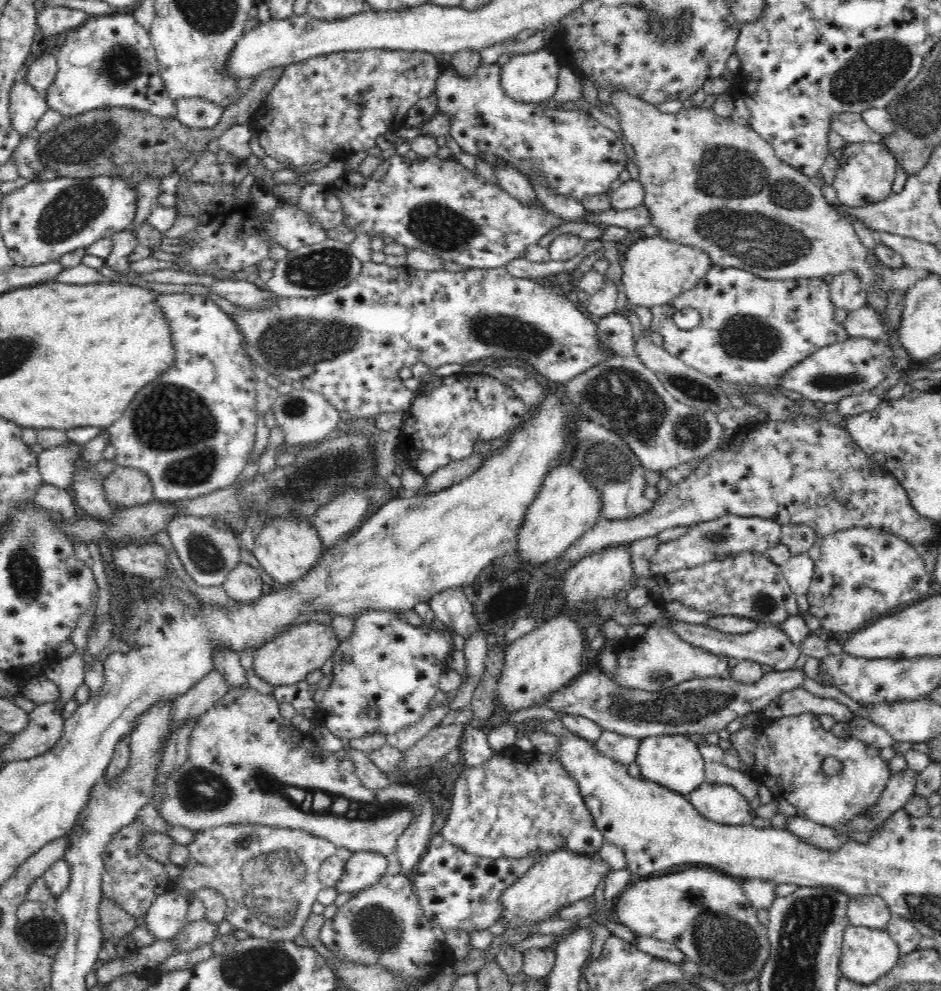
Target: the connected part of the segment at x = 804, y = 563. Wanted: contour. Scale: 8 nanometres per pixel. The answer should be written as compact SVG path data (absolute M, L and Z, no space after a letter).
M808 553L791 555L788 562L781 564L781 571L792 592L797 595L808 593L815 571L814 560Z

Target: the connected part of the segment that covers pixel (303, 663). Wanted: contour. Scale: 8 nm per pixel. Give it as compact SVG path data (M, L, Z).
M334 622L329 625L303 623L288 628L275 640L258 647L254 655L254 673L272 686L296 684L305 680L311 672L320 669L331 658L340 644L334 634Z

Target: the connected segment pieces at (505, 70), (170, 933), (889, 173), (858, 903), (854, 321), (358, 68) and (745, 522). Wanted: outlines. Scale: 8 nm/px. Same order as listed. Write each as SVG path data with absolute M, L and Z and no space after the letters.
M550 46L536 52L510 55L510 60L501 68L500 83L502 83L504 91L506 91L506 95L512 97L514 100L524 103L542 103L556 94L556 88L558 88L558 70L560 67L560 58L558 58L558 55L556 55L556 52Z
M171 889L153 900L146 921L156 940L172 940L184 930L189 903L184 895Z
M883 143L848 144L839 152L839 170L832 186L838 193L840 205L847 207L868 206L888 198L893 193L897 161Z
M860 895L850 899L847 906L847 917L850 925L865 926L873 929L884 929L892 912L886 901L876 895Z
M868 302L858 310L849 312L844 325L851 337L880 339L884 335L884 322L881 314Z
M378 48L361 50L361 51L342 51L330 52L330 54L313 56L312 58L289 64L285 67L282 76L270 89L268 96L261 102L261 108L254 113L252 120L252 130L259 137L259 142L266 155L276 159L276 161L288 166L306 166L306 164L314 164L324 161L346 161L357 152L367 151L370 148L376 147L376 139L386 134L386 132L394 132L397 129L404 127L405 119L407 118L408 110L422 98L430 96L436 88L438 77L441 75L441 70L445 65L440 65L434 54L424 51L390 51Z
M736 515L723 516L716 520L692 525L688 532L680 538L658 546L656 553L649 561L650 572L653 572L654 577L665 575L681 568L699 567L709 560L722 560L742 551L766 553L770 547L779 543L781 528L782 525L774 522L774 520L763 519L759 516Z

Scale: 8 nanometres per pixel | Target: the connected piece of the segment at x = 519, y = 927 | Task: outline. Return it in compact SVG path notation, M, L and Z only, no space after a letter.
M556 850L552 853L542 855L530 868L526 875L518 878L511 887L506 888L501 894L501 905L503 906L502 920L507 922L507 928L513 928L518 932L527 932L534 935L534 924L550 920L558 914L560 908L579 900L591 901L594 890L602 878L612 869L606 864L598 852L594 854L582 854L581 852L570 852L568 850Z

